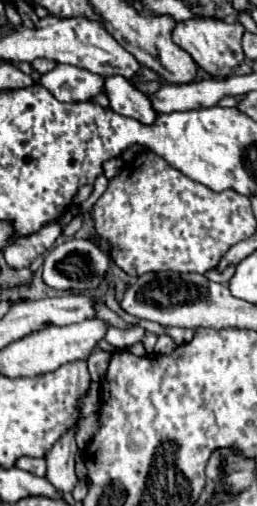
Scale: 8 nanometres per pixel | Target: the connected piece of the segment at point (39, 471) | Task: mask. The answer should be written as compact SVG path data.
M21 457L17 461L17 467L29 473L35 473L37 477L45 477L45 459L31 459L31 457Z

